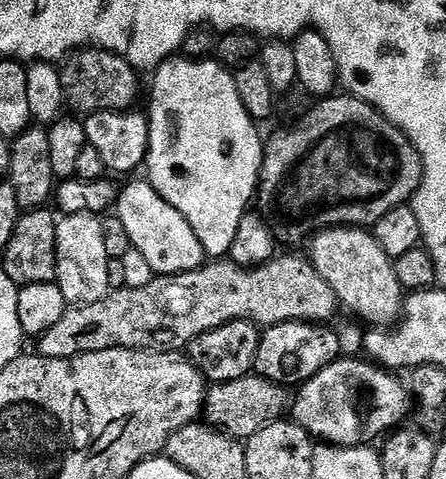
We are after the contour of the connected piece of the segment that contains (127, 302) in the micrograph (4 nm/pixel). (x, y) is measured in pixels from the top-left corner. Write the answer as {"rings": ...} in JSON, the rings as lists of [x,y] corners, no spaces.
{"rings":[[[283,252],[247,269],[230,260],[211,260],[189,272],[156,276],[145,288],[112,289],[105,300],[97,304],[71,306],[49,328],[49,332],[38,335],[38,353],[44,358],[72,358],[82,354],[92,354],[102,350],[153,350],[156,352],[179,352],[190,342],[197,340],[210,330],[221,328],[230,322],[254,322],[260,328],[276,326],[282,322],[310,322],[327,324],[332,320],[335,309],[340,309],[339,297],[321,280],[321,276],[311,267],[306,257],[298,258],[295,252]]]}

